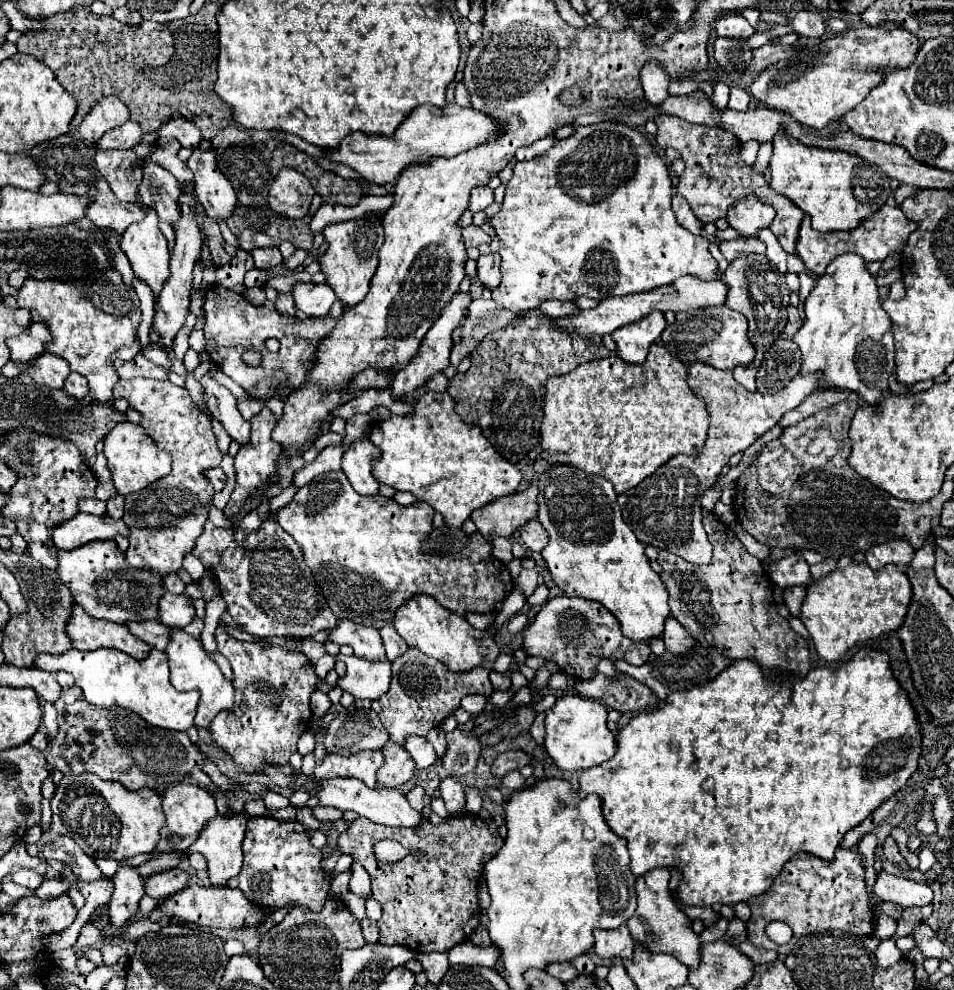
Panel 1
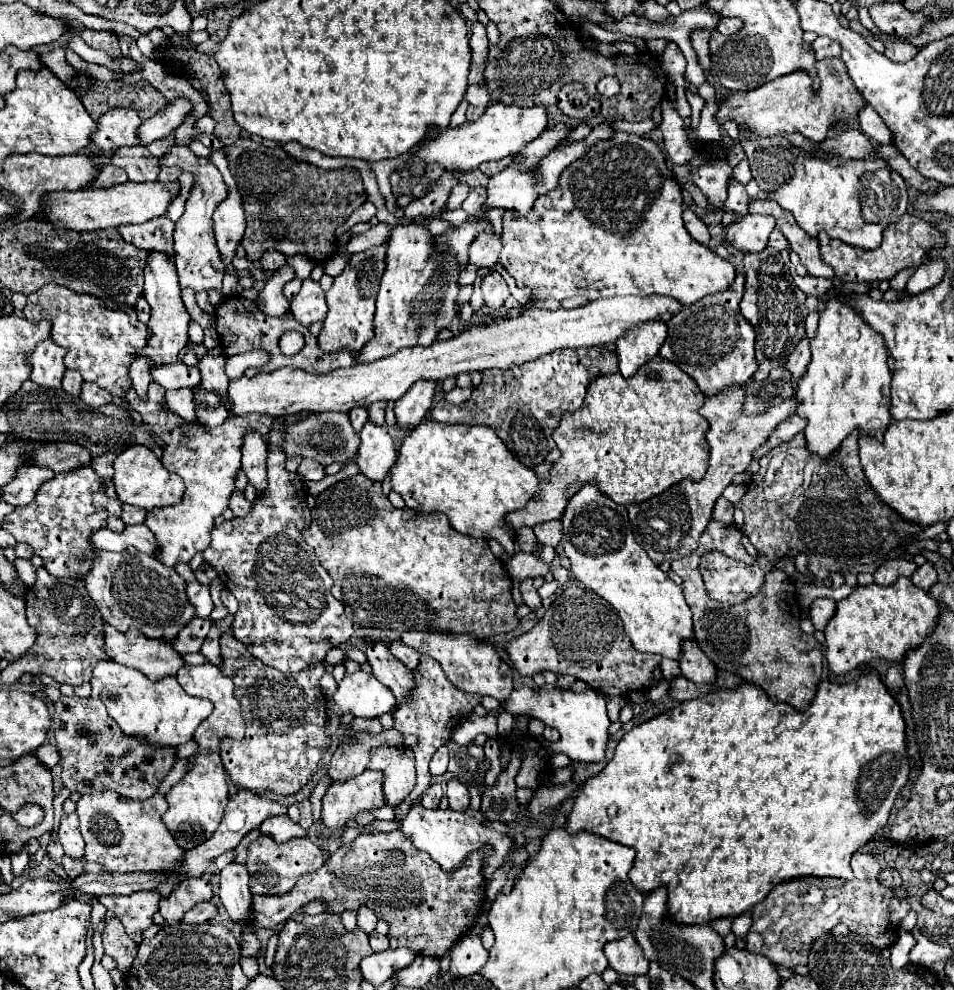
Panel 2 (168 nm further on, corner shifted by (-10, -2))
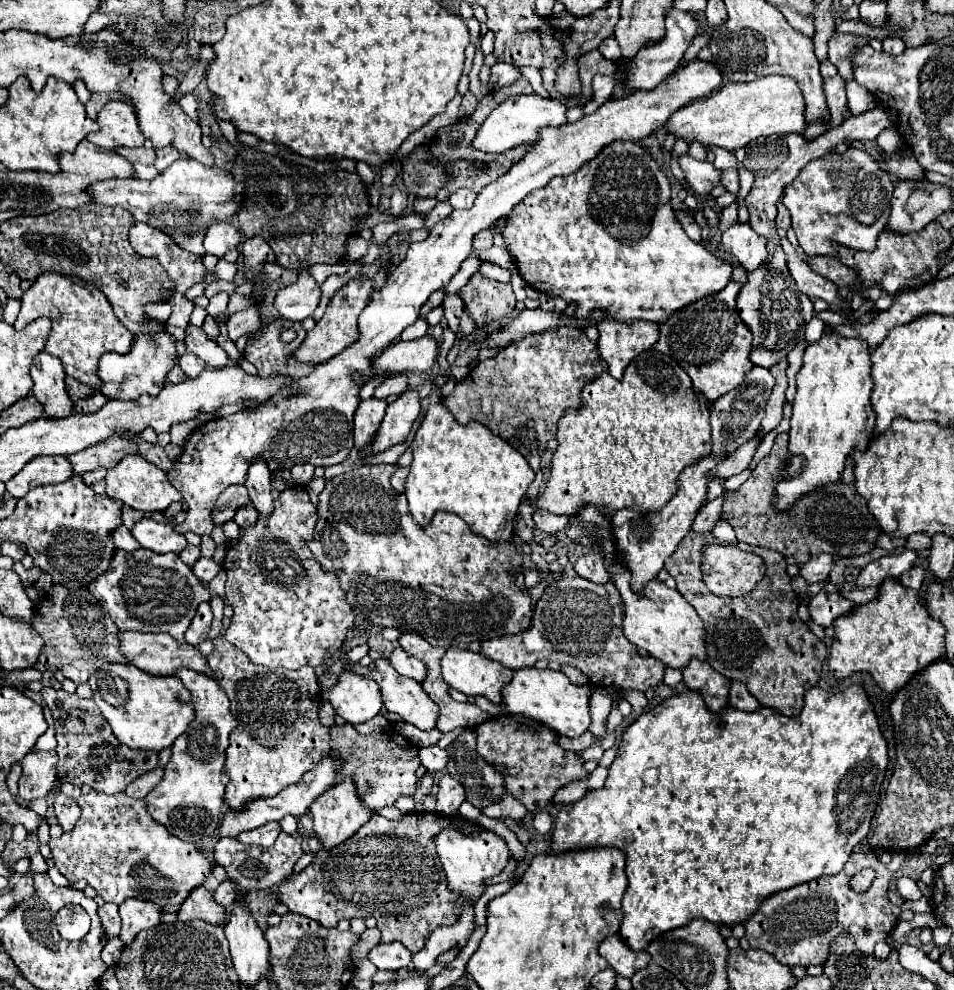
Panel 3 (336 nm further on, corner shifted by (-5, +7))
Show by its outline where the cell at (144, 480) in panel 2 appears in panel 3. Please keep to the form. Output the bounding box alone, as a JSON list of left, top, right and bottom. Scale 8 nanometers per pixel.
[106,456,182,512]

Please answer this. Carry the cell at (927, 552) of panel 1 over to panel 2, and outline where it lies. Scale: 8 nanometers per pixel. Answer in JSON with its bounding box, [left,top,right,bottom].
[911,561,937,591]

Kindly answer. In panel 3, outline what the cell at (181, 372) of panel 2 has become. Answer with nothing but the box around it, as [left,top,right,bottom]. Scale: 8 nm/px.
[178,352,206,378]

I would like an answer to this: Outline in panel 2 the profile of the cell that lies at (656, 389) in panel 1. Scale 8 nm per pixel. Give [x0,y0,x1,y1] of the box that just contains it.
[505,355,709,533]

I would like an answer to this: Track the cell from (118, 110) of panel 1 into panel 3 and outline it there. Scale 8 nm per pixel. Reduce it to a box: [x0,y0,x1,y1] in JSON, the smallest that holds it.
[86,102,144,150]

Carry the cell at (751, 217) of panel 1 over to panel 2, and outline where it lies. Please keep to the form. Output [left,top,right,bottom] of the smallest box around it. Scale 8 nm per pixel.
[727,215,775,253]

